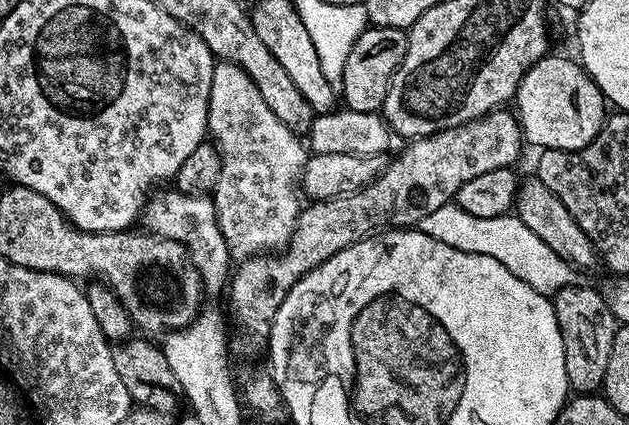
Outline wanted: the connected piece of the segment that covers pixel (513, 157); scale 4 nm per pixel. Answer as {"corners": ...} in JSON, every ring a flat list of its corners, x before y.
{"corners":[[499,109,490,111,479,119,473,119,471,123,444,129,423,139,411,139,405,146,406,148,395,159,391,158,381,173,368,185,335,199,320,199,303,206,298,214,290,242,281,253,254,255,250,259,241,260,233,268,228,279,228,295,230,291,228,315,231,320,234,318,238,322,243,337,252,346,258,347,261,343,263,346,269,340,272,321,284,297,288,297,292,285,296,285,300,277,304,277,312,269,328,261,328,257,340,253,346,247,356,245,361,239,369,239,371,235,383,229,413,228,421,219,428,217,428,213,433,213,435,209,440,209,445,203,451,202,460,185,472,181,472,177,492,173,492,169,513,168,514,162,522,155,524,140,517,114,510,109]]}

